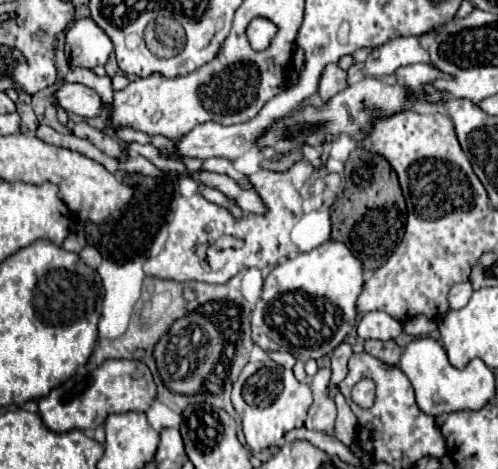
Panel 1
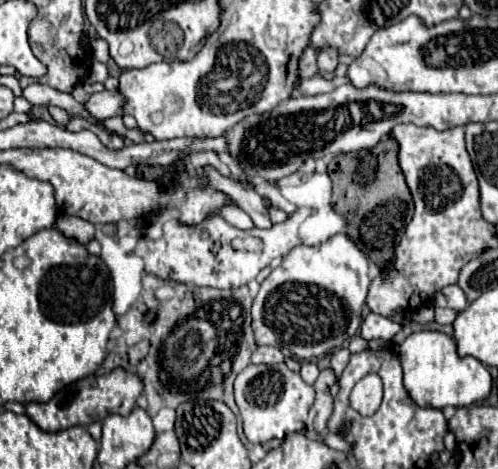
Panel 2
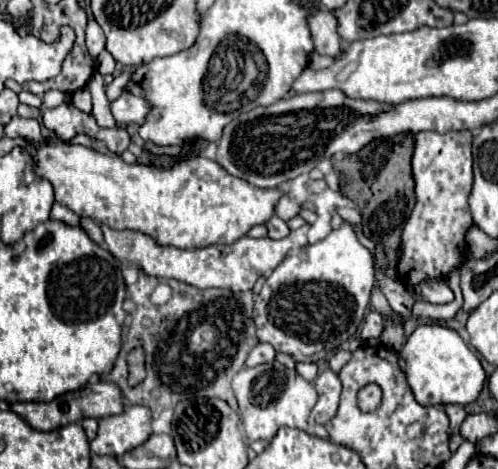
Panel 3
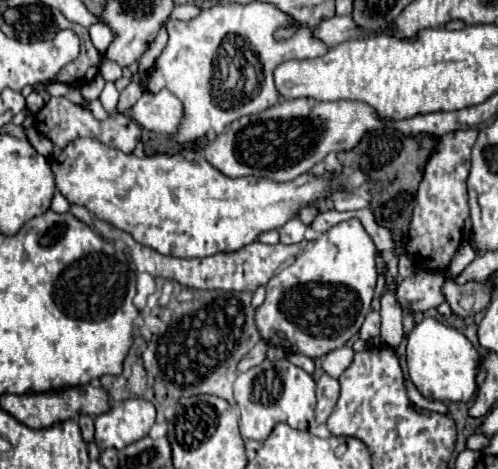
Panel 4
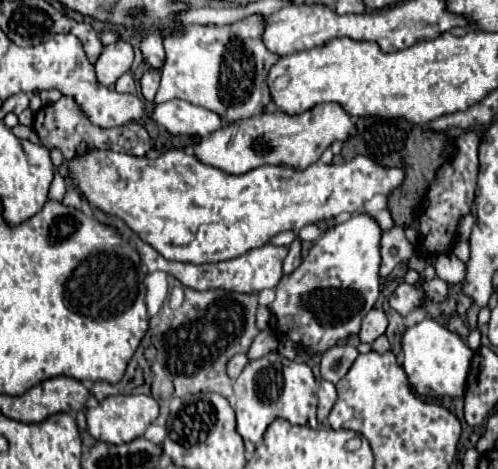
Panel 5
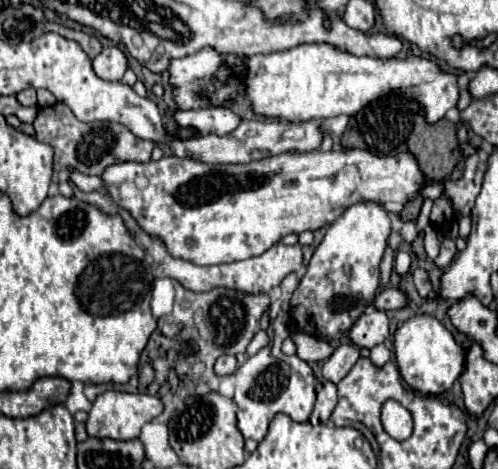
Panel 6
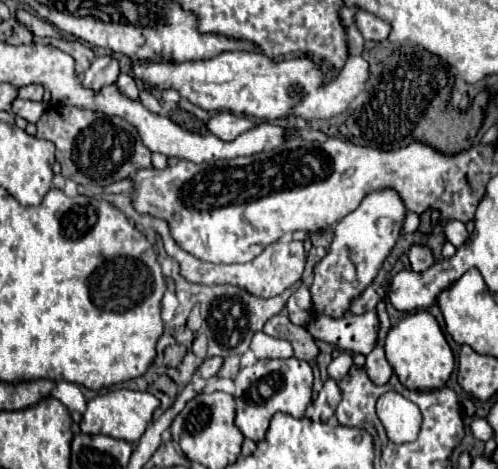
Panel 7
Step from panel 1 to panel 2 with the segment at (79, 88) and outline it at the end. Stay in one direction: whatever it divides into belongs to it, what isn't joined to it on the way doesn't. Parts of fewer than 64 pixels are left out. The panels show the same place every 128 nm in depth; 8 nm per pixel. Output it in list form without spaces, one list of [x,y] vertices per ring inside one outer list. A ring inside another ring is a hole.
[[[102,90],[96,94],[90,94],[88,102],[84,104],[84,108],[88,110],[88,114],[96,120],[108,120],[112,116],[116,116],[122,110],[124,98],[120,96],[120,92],[110,92],[110,90]]]

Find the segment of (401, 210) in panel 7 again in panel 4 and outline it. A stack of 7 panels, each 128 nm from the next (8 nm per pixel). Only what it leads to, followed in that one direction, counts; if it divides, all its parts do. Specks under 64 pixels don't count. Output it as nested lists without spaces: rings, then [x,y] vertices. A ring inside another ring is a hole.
[[[356,218],[340,222],[324,232],[266,284],[266,300],[256,308],[256,326],[262,340],[288,352],[300,352],[308,358],[318,358],[344,346],[352,336],[358,334],[366,314],[370,312],[370,302],[378,278],[374,254],[376,246]]]

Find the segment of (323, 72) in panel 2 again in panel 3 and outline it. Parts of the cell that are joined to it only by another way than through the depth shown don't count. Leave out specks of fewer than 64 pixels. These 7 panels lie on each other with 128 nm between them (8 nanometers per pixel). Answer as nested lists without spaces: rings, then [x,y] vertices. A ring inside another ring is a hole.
[[[320,8],[318,14],[310,18],[310,30],[314,38],[314,50],[322,56],[336,56],[340,54],[340,36],[336,32],[336,18],[326,10]]]

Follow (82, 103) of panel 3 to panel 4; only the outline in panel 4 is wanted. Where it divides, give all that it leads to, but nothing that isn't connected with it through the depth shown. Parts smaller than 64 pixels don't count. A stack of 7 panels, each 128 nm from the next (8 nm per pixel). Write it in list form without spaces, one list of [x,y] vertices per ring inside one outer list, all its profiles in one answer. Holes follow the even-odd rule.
[[[98,74],[92,82],[88,82],[86,86],[82,86],[80,92],[82,92],[82,98],[84,98],[86,102],[90,102],[90,100],[96,100],[96,98],[99,98],[102,88],[104,88],[104,80],[102,80],[102,76]]]

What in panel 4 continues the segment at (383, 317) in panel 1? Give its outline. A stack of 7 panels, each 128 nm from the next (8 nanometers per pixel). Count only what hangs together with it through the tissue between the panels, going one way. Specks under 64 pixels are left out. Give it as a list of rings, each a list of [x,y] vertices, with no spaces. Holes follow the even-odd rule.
[[[372,310],[372,312],[366,316],[366,320],[364,320],[362,328],[360,328],[360,338],[362,338],[362,340],[372,340],[372,338],[376,338],[376,336],[380,336],[380,314]]]

